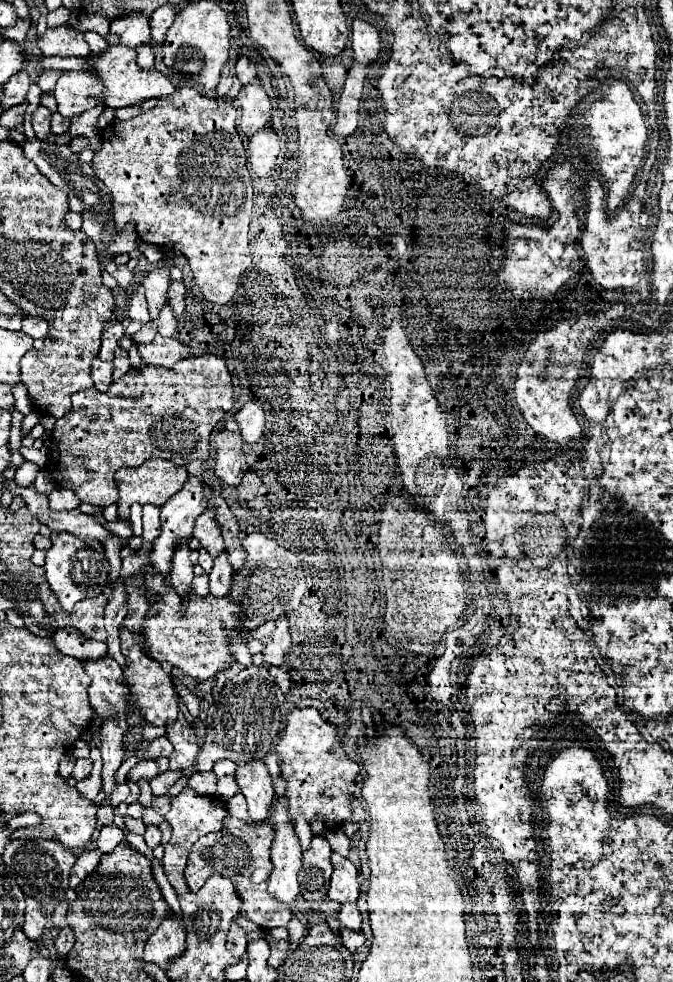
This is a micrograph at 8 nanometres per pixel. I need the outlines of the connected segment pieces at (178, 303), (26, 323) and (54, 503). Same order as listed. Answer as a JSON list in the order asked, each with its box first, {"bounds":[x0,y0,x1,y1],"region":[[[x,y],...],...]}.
[{"bounds":[169,281,185,315],"region":[[[173,281],[169,287],[169,305],[173,307],[175,315],[181,315],[185,309],[185,285]]]},{"bounds":[23,317,49,339],"region":[[[23,317],[23,333],[27,333],[29,337],[33,339],[45,339],[47,337],[47,331],[49,331],[49,325],[45,319],[39,319],[39,317]]]},{"bounds":[49,489,81,511],"region":[[[53,489],[49,493],[49,507],[53,511],[71,511],[71,509],[77,509],[79,505],[81,501],[69,489]]]}]

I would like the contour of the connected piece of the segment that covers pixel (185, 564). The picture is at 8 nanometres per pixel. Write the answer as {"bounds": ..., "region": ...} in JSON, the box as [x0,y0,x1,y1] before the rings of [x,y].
{"bounds":[171,543,193,597],"region":[[[177,543],[177,551],[173,553],[173,563],[171,563],[171,585],[177,589],[177,593],[183,597],[191,591],[191,581],[193,581],[193,565],[189,561],[189,545]]]}

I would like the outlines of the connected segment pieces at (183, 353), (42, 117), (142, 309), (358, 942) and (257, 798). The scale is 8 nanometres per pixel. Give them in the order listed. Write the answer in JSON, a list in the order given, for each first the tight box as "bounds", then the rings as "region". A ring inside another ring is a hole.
[{"bounds":[139,335,191,367],"region":[[[157,335],[151,343],[139,345],[139,353],[141,353],[141,359],[149,365],[173,367],[177,361],[187,359],[191,355],[191,349],[179,343],[175,337]]]},{"bounds":[33,105,51,141],"region":[[[39,105],[33,113],[33,129],[35,129],[35,135],[39,141],[45,141],[49,135],[51,135],[51,111],[43,105]]]},{"bounds":[125,285,149,335],"region":[[[141,285],[135,289],[131,295],[131,305],[129,305],[129,325],[125,329],[125,335],[137,333],[145,323],[149,321],[147,313],[147,303],[145,303],[145,293],[141,291]]]},{"bounds":[339,927,365,951],"region":[[[343,927],[343,929],[339,931],[339,935],[341,935],[343,945],[345,945],[345,947],[349,947],[351,951],[357,951],[357,949],[365,943],[365,937],[363,937],[363,933],[361,933],[361,931],[351,931],[351,929]]]},{"bounds":[237,761,275,823],"region":[[[251,761],[245,765],[239,765],[237,769],[237,783],[241,793],[247,799],[249,807],[249,819],[253,823],[263,823],[269,819],[269,807],[275,799],[271,775],[263,761]]]}]

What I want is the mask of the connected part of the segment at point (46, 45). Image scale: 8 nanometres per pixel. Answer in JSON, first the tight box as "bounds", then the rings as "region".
{"bounds":[37,25,89,57],"region":[[[59,25],[59,27],[49,27],[39,39],[37,47],[43,51],[49,51],[51,55],[59,57],[87,57],[89,55],[89,45],[83,39],[83,33],[75,31],[71,25]]]}

